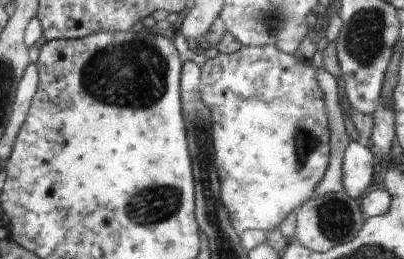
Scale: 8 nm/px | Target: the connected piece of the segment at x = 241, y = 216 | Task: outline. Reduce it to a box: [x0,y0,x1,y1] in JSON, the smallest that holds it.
[199,45,329,235]

